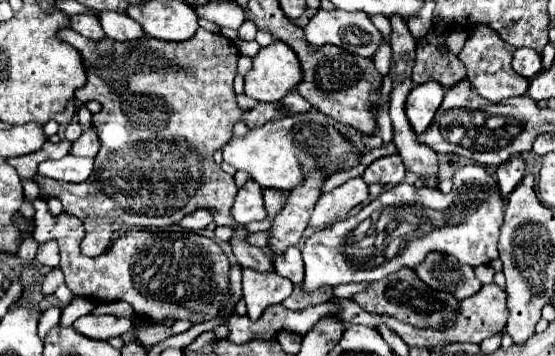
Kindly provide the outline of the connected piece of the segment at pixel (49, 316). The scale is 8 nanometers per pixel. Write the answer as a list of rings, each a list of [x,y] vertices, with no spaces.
[[[49,307],[47,311],[41,313],[39,323],[37,323],[37,331],[39,331],[41,339],[45,339],[45,335],[49,333],[49,329],[59,323],[59,317],[61,317],[61,309],[59,307]]]

